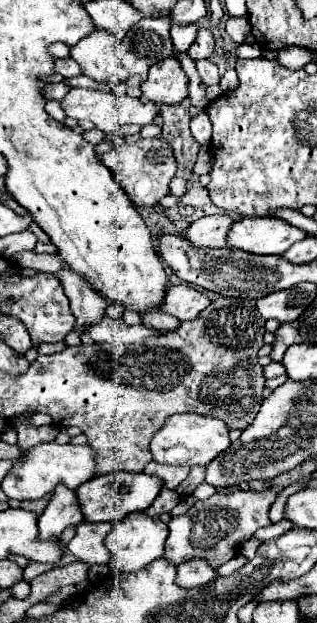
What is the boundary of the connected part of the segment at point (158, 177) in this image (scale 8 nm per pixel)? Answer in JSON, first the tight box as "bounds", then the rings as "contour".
{"bounds":[102,136,178,210],"contour":[[[162,136],[140,138],[136,144],[120,144],[102,156],[102,162],[112,170],[116,182],[122,186],[122,190],[126,190],[132,204],[144,210],[154,210],[154,206],[158,206],[158,202],[170,194],[170,180],[178,170],[174,150]]]}

